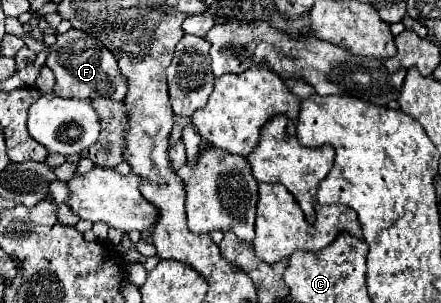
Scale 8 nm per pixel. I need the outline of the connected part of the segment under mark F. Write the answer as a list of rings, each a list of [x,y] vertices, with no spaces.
[[[68,30],[66,34],[56,36],[56,44],[46,60],[46,66],[56,76],[54,92],[62,98],[94,98],[94,96],[106,96],[110,100],[124,100],[126,94],[126,80],[122,80],[120,68],[116,64],[114,54],[102,42],[94,40],[82,30]]]

